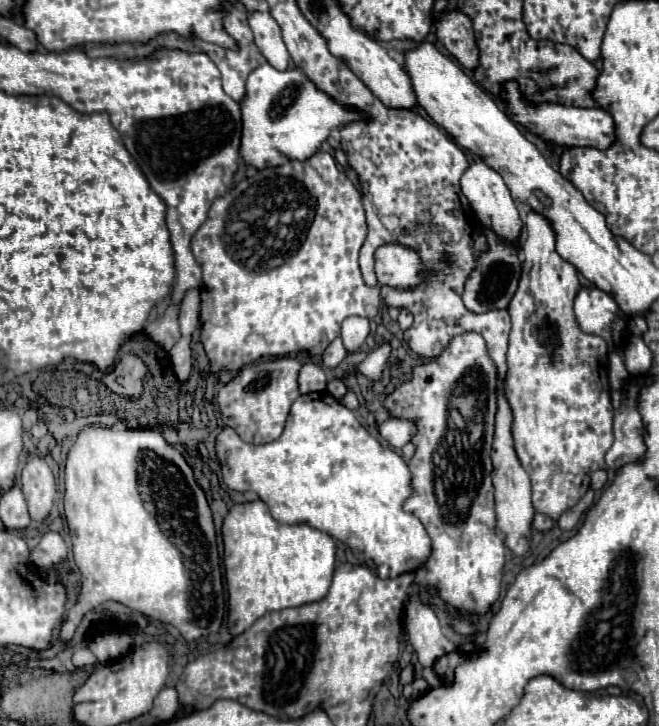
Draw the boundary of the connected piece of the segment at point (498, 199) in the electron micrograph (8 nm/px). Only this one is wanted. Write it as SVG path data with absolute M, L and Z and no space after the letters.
M480 158L474 160L466 168L466 172L464 172L462 180L460 180L460 186L462 186L462 194L470 202L470 208L474 210L478 220L482 224L486 224L486 228L494 228L494 232L502 232L502 236L518 236L518 240L520 240L520 234L522 234L520 212L516 208L516 202L514 202L508 186L504 184L502 176L494 168L490 168Z

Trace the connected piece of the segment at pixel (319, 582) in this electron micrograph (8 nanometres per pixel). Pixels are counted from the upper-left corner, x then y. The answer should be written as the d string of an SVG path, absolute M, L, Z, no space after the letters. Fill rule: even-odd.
M254 500L246 504L236 504L228 512L222 526L222 538L224 538L224 566L226 566L228 606L230 606L228 628L234 636L242 634L266 612L278 612L318 602L328 594L336 568L334 566L336 544L328 534L308 524L280 524L270 516L270 510L262 500Z

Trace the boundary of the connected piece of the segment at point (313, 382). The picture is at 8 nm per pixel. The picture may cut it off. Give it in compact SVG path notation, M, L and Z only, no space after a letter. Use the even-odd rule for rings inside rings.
M304 364L298 376L298 384L300 384L300 392L302 394L310 394L310 392L322 392L326 390L326 374L320 366L316 364Z

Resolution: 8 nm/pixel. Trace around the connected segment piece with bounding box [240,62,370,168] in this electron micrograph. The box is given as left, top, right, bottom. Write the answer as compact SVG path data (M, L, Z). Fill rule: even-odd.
M268 62L258 66L246 80L246 98L242 108L242 158L256 166L278 166L286 160L308 160L314 156L332 130L340 130L356 120L370 120L370 114L336 102L332 96L316 88L300 68L276 70Z

